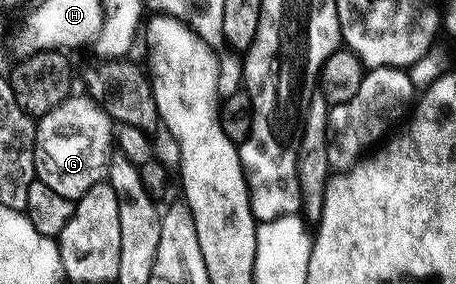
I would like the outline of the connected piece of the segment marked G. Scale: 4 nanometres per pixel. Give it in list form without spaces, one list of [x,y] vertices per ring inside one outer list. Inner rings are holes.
[[[65,97],[58,108],[39,115],[34,126],[34,157],[39,181],[60,196],[79,200],[90,188],[105,181],[114,153],[114,121],[97,99]]]

